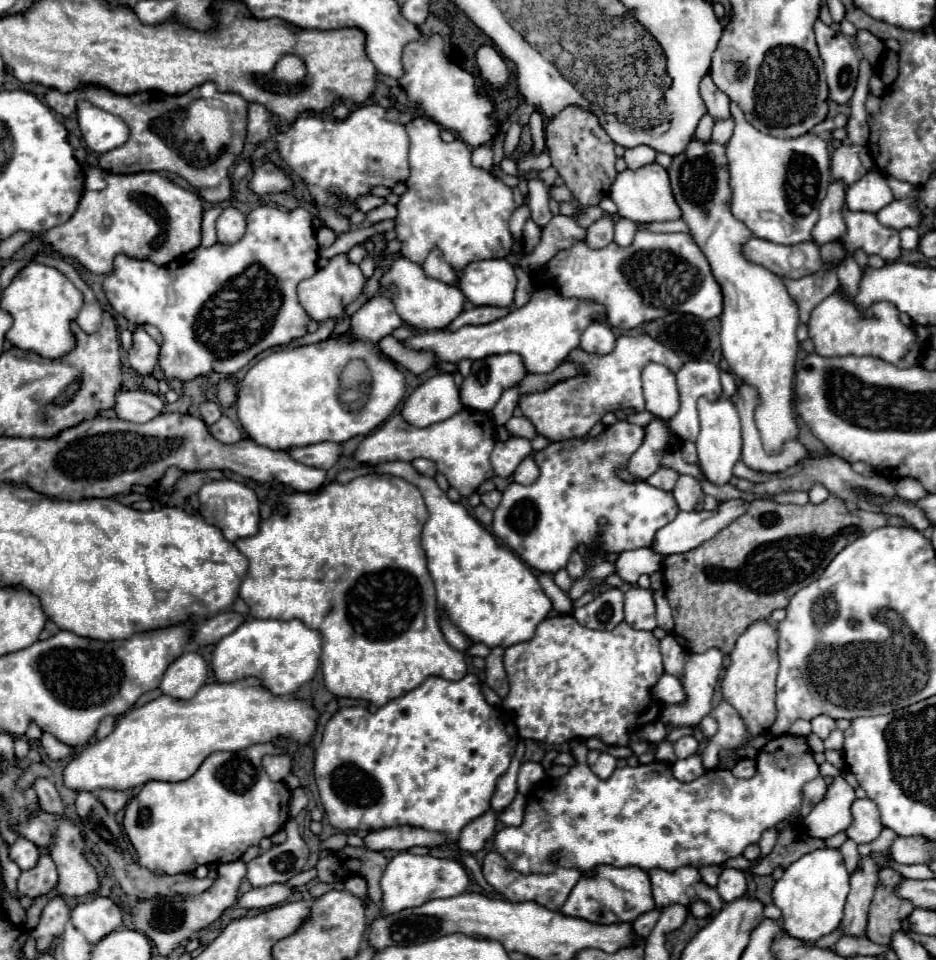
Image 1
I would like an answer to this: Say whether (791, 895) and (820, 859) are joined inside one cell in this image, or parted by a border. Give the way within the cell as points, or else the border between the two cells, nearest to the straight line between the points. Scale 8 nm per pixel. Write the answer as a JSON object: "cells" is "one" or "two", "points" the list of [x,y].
{"cells":"one","points":[[788,880],[800,871]]}

